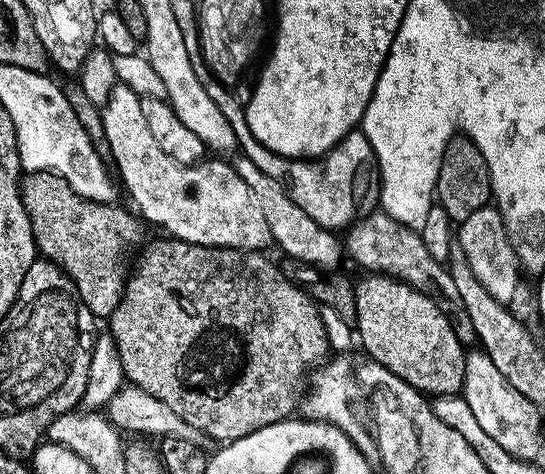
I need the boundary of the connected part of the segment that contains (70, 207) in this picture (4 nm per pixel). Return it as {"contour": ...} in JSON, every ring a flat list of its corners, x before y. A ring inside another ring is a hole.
{"contour":[[48,169,28,173,21,180,20,194,30,215,37,254,55,263,72,280,78,295,97,319,111,318,126,284,124,252,128,245,141,244,140,236,145,229,141,218,131,208,123,209,120,203,91,201,78,195,64,177]]}

